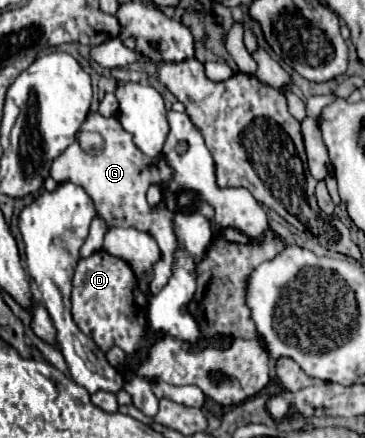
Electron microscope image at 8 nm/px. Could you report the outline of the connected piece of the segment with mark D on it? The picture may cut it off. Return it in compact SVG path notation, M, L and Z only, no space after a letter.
M96 251L90 257L80 257L74 273L72 317L76 325L90 335L102 351L118 345L126 355L136 353L146 345L148 329L148 297L138 289L134 271L110 253Z

